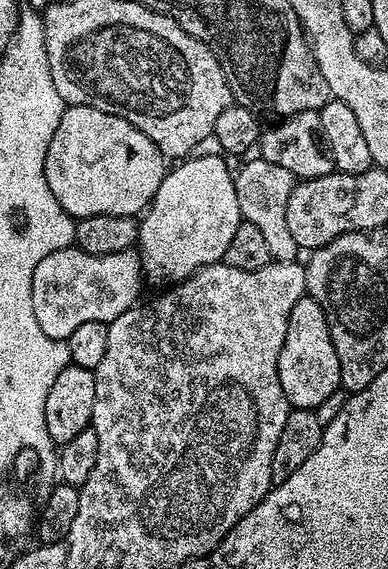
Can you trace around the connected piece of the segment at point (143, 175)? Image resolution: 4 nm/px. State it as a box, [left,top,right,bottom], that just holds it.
[44,105,166,220]

